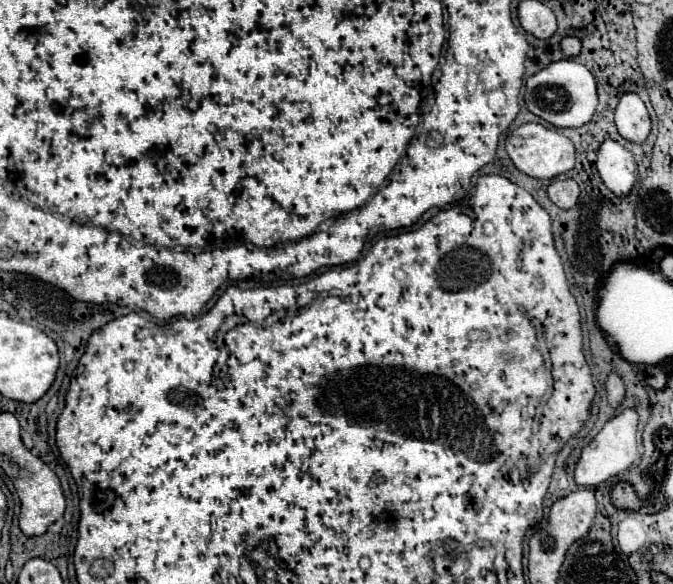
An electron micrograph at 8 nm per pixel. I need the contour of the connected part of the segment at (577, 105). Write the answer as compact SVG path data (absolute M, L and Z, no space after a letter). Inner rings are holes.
M570 59L554 61L542 71L526 79L524 103L528 111L552 123L554 127L582 127L592 119L596 103L598 103L596 81L592 73L578 61L570 61Z

